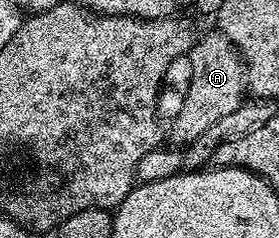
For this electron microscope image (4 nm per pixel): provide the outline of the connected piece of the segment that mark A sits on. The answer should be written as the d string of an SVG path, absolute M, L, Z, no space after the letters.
M213 30L206 36L198 35L193 41L193 47L187 53L187 60L193 63L193 73L189 76L189 85L185 88L185 101L181 104L181 109L177 112L177 117L170 124L167 124L167 136L174 145L188 146L199 138L199 134L204 134L210 126L215 126L219 118L231 114L234 110L239 110L239 106L247 100L247 77L245 75L245 62L241 58L241 53L237 51L235 45L229 41L219 30Z

